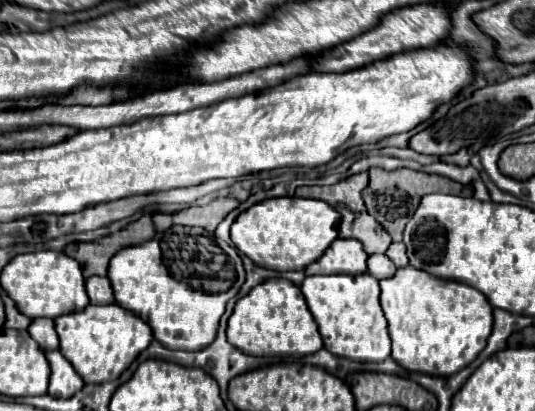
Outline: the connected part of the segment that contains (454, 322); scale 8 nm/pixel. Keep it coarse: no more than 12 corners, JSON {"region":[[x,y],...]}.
{"region":[[408,265],[382,279],[392,359],[448,377],[492,333],[478,289]]}

